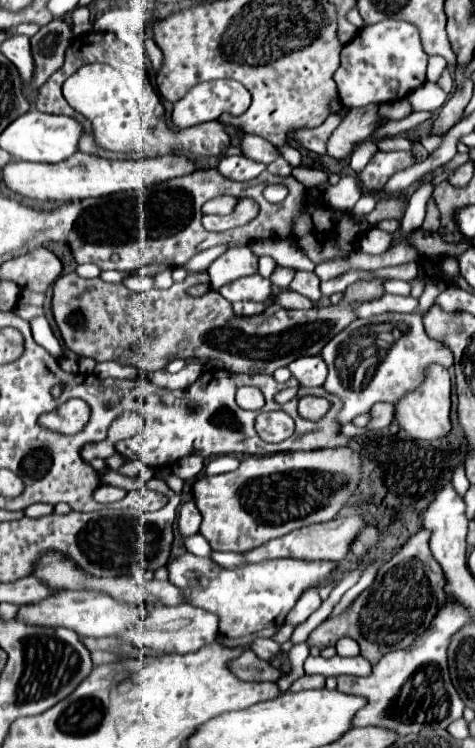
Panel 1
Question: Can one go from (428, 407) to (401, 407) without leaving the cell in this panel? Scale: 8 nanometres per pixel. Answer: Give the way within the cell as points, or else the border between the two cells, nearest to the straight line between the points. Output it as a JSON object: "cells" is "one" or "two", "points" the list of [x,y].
{"cells":"one","points":[[417,401]]}

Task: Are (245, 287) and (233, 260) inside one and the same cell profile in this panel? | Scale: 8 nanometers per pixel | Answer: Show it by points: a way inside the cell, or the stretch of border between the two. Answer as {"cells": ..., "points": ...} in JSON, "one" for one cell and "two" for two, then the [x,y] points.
{"cells":"two","points":[[218,291],[226,284],[231,284],[240,278],[253,276],[258,273]]}

